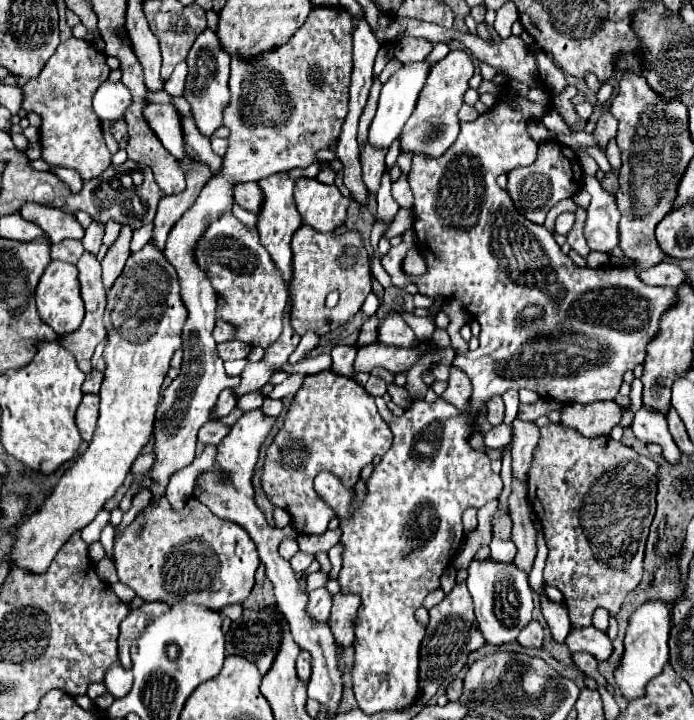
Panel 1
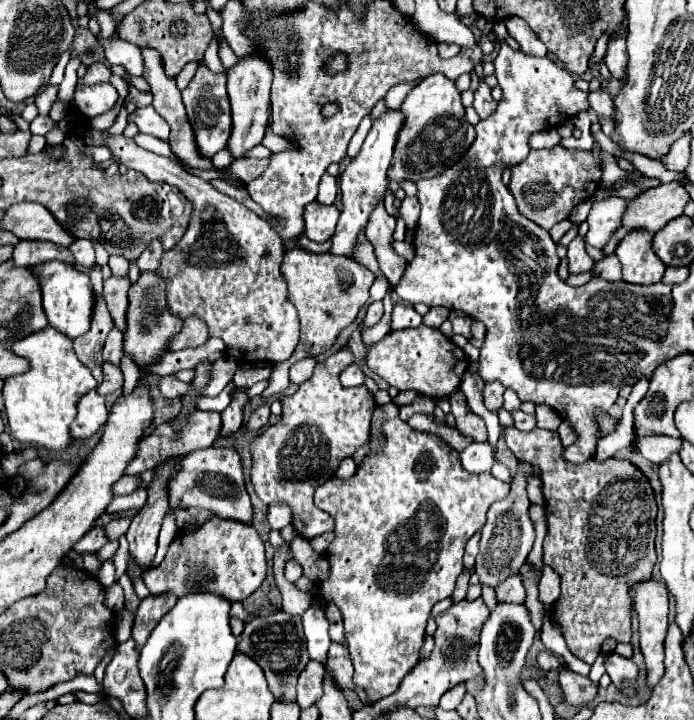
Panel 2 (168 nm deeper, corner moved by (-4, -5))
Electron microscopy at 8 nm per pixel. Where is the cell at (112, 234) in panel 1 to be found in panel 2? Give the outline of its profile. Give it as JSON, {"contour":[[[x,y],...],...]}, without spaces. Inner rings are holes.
{"contour":[[[121,256],[109,257],[108,265],[114,276],[127,276],[129,272],[129,261]]]}

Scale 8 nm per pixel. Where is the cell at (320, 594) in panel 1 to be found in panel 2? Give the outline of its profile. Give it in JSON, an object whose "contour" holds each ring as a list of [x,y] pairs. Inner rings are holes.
{"contour":[[[310,606],[310,608],[302,614],[302,622],[304,622],[306,640],[308,640],[310,660],[318,660],[318,662],[324,664],[324,662],[326,662],[324,658],[328,656],[328,646],[330,646],[328,620],[326,620],[324,612]]]}

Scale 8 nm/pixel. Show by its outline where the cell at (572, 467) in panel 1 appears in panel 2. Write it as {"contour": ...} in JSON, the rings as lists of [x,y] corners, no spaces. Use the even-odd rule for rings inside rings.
{"contour":[[[506,428],[506,444],[514,452],[518,460],[536,464],[540,468],[546,518],[548,518],[548,534],[544,540],[544,562],[552,566],[552,570],[562,580],[562,594],[554,602],[552,616],[562,626],[562,634],[570,652],[584,660],[586,664],[594,664],[600,656],[600,644],[606,636],[612,636],[616,642],[630,642],[630,610],[632,596],[630,590],[638,582],[644,582],[652,576],[652,568],[656,562],[654,538],[656,538],[656,498],[648,478],[628,460],[608,458],[598,462],[590,458],[584,464],[570,464],[564,460],[564,446],[560,436],[550,430],[534,428],[530,432],[520,432],[516,428]]]}

